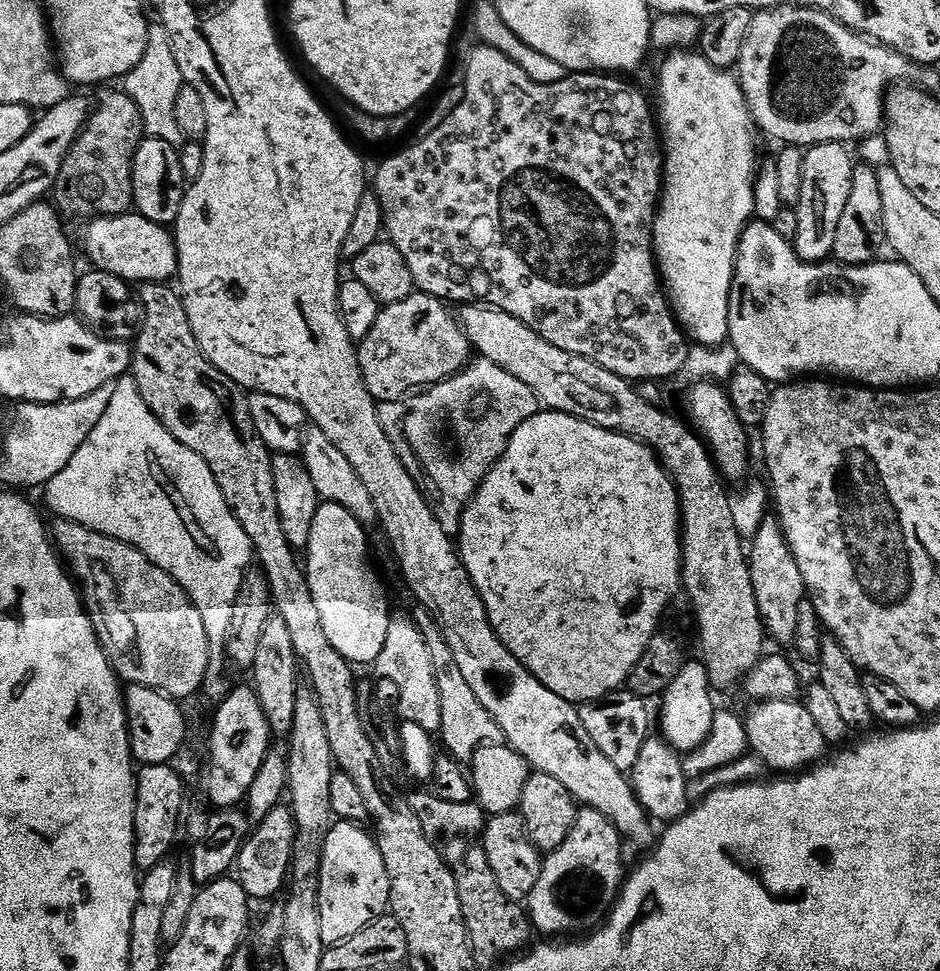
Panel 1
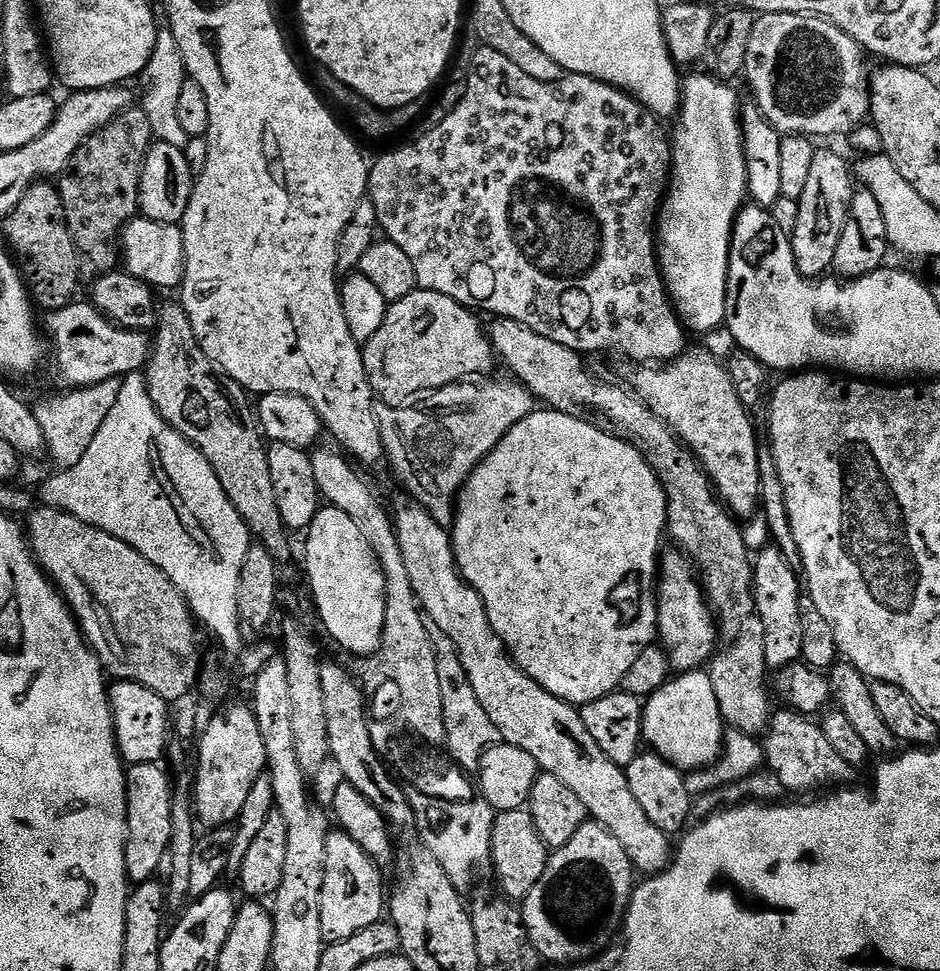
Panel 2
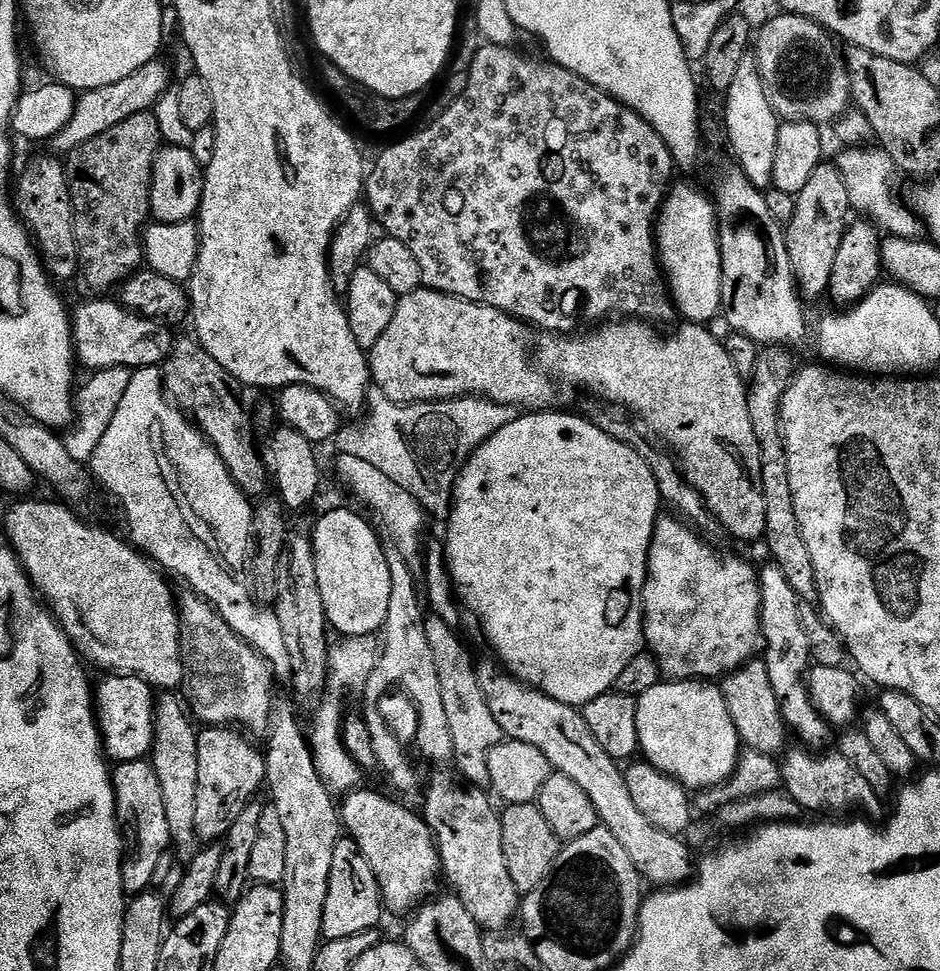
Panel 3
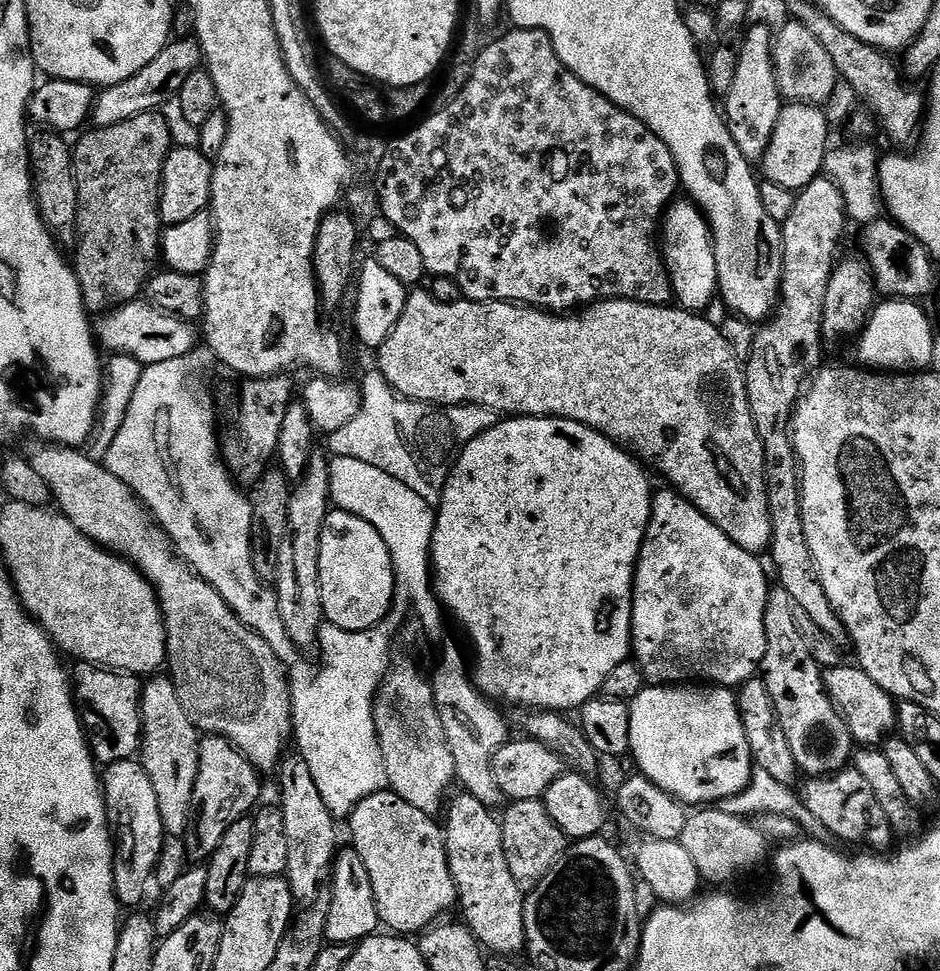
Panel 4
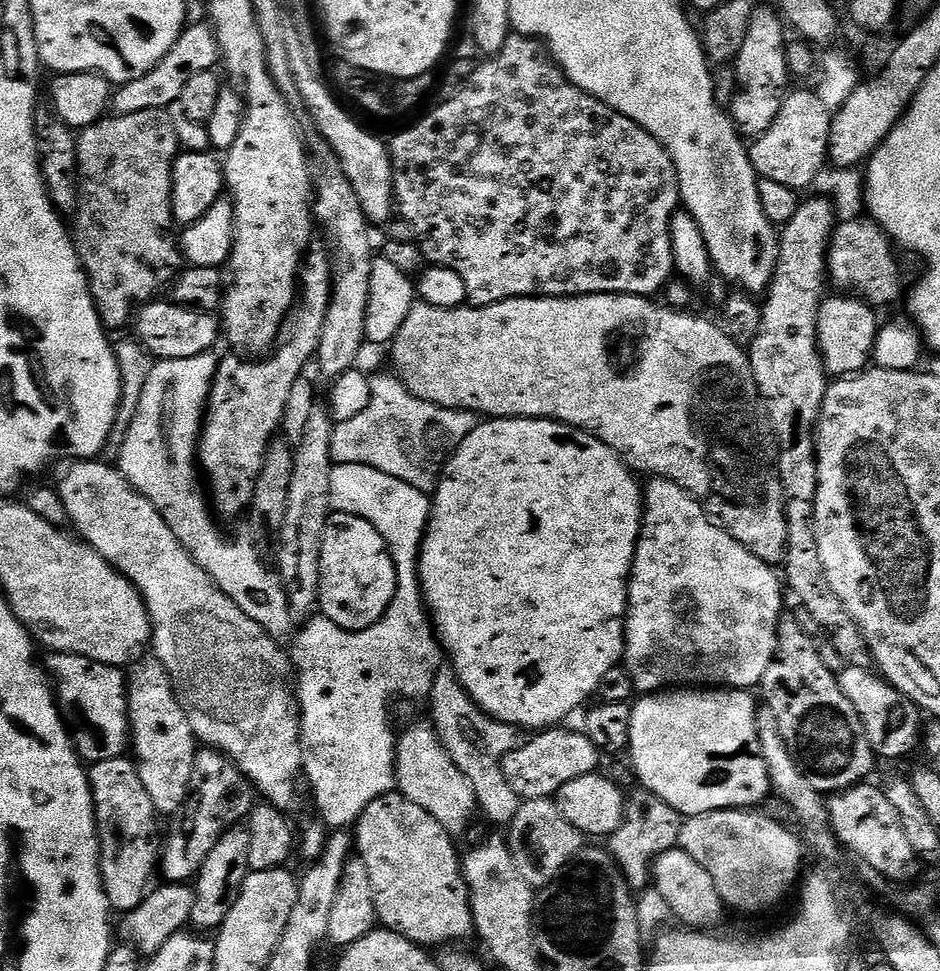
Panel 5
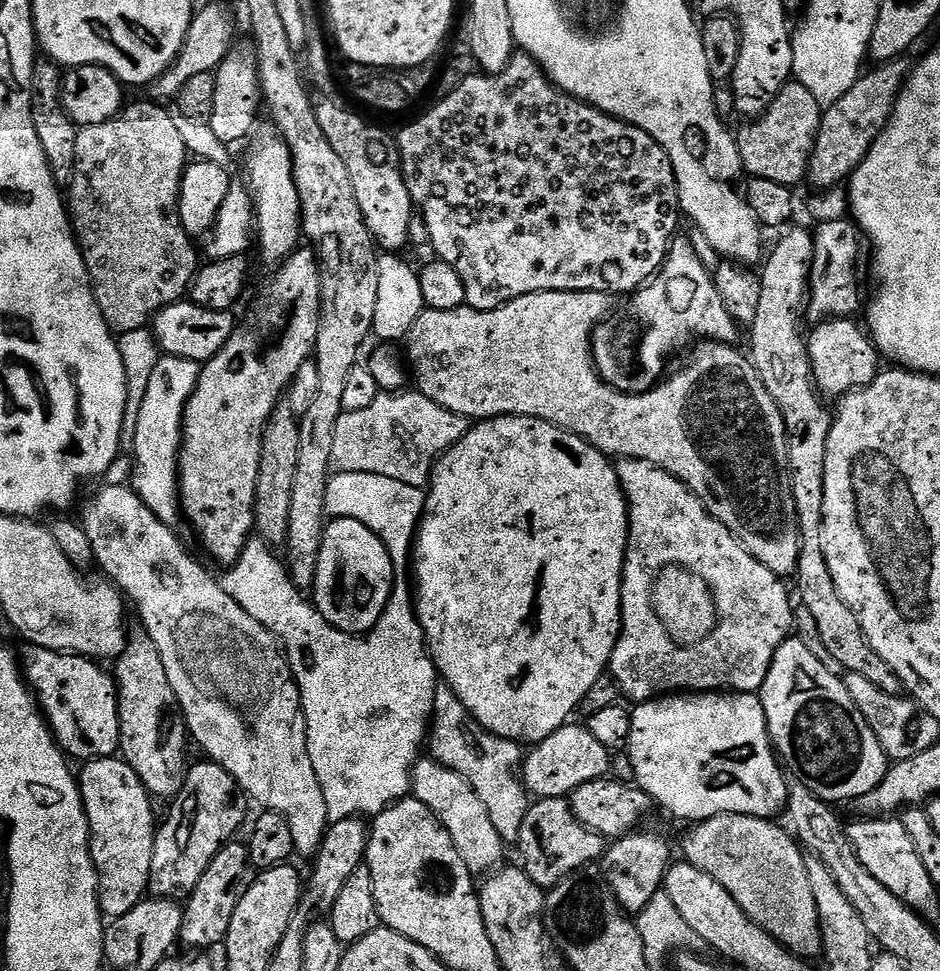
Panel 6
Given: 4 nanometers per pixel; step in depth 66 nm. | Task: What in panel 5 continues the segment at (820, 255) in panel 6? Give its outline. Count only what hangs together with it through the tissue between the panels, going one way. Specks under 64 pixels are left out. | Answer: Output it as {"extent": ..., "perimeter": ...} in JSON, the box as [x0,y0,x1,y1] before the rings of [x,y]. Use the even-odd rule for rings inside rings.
{"extent":[826,220,906,310],"perimeter":[[[842,220],[833,228],[832,238],[828,242],[826,276],[840,287],[837,289],[841,293],[859,296],[873,308],[883,310],[900,295],[901,299],[906,292],[904,268],[900,265],[899,255],[901,253],[892,237],[887,236],[875,220]]]}

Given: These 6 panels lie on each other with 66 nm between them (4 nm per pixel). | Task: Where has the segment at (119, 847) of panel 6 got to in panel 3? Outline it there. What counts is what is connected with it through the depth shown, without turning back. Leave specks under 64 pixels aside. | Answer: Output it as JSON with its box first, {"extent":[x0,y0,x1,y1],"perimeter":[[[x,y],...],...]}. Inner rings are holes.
{"extent":[111,759,172,894],"perimeter":[[[147,759],[116,764],[111,773],[116,791],[116,822],[122,837],[120,877],[125,893],[139,894],[153,887],[156,867],[172,843],[170,826],[166,826],[166,806],[162,806],[162,786],[158,786],[158,774]]]}

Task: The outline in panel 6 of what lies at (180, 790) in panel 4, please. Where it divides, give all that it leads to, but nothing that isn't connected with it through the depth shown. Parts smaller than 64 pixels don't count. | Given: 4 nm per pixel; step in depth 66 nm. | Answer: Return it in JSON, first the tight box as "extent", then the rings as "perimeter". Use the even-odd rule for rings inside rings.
{"extent":[114,626,186,798],"perimeter":[[[143,626],[133,627],[128,634],[128,644],[120,656],[115,657],[114,679],[116,681],[116,701],[120,715],[120,751],[119,755],[128,763],[130,770],[138,774],[142,786],[146,786],[149,796],[159,798],[168,796],[175,798],[186,775],[184,764],[184,740],[186,741],[186,725],[178,711],[176,695],[170,686],[170,678],[166,678],[166,666],[162,666],[162,654],[158,654],[158,646],[150,638]]]}

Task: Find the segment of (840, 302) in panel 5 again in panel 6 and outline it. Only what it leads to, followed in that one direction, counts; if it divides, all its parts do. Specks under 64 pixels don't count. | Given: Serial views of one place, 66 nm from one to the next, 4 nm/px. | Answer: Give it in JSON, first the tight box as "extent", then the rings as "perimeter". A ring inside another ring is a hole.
{"extent":[807,318,882,398],"perimeter":[[[831,318],[819,321],[807,333],[808,362],[812,368],[812,382],[821,397],[839,398],[847,392],[865,388],[882,371],[882,357],[868,335],[863,323],[855,324],[852,318]]]}

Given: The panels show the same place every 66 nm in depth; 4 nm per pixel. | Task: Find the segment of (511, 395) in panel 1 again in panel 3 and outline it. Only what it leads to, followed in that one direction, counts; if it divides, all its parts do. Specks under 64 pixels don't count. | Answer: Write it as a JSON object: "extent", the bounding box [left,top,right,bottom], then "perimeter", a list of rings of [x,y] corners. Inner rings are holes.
{"extent":[339,387,513,518],"perimeter":[[[373,387],[366,401],[364,425],[341,427],[339,451],[346,456],[366,458],[390,482],[398,482],[402,490],[411,492],[429,517],[444,518],[452,505],[452,489],[460,469],[476,449],[513,418],[513,409],[508,405],[485,400],[483,396],[469,394],[427,404],[391,404],[382,390]]]}

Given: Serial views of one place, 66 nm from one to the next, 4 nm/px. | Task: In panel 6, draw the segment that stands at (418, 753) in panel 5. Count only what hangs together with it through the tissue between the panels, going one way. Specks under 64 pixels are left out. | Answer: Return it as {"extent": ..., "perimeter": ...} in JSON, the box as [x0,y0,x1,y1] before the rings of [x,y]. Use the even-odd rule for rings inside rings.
{"extent":[410,759,506,874],"perimeter":[[[417,759],[412,765],[410,792],[435,814],[438,822],[442,822],[454,842],[454,850],[458,850],[462,862],[466,862],[471,872],[488,874],[501,863],[499,860],[504,856],[506,841],[500,837],[498,830],[494,830],[494,822],[490,822],[486,805],[483,804],[482,798],[478,798],[474,786],[470,786],[466,778],[462,778],[462,774],[458,774],[453,768],[442,766],[434,759]]]}

